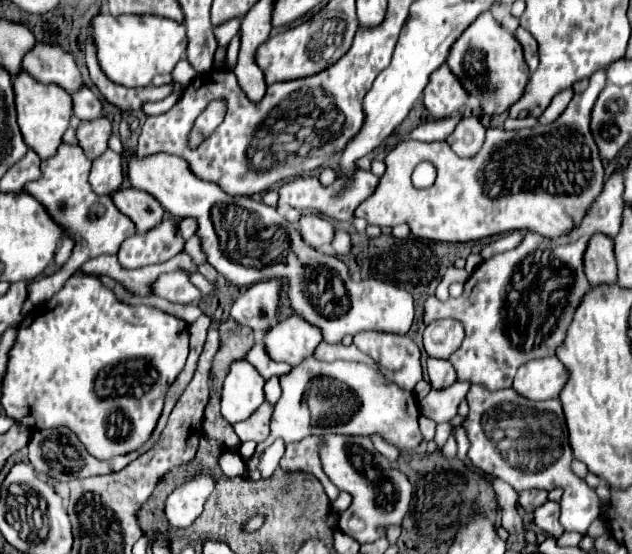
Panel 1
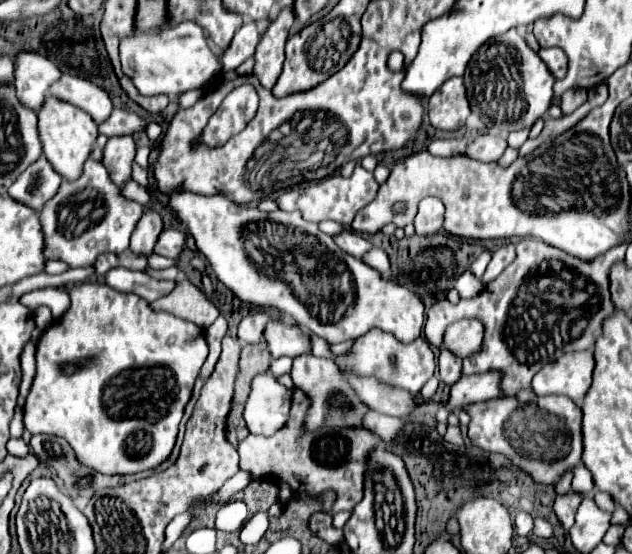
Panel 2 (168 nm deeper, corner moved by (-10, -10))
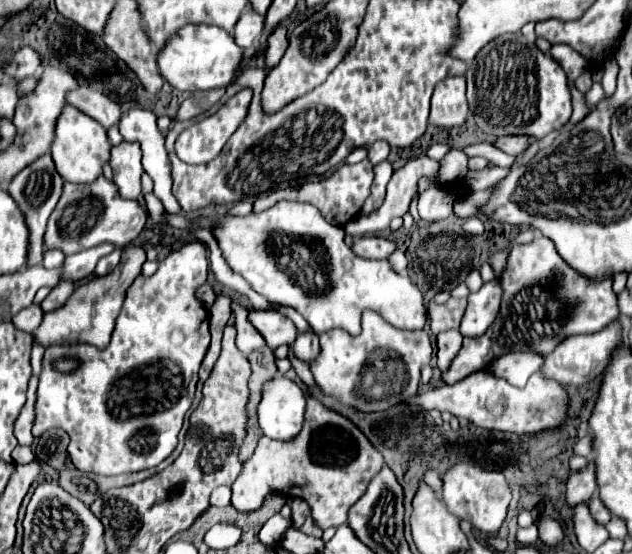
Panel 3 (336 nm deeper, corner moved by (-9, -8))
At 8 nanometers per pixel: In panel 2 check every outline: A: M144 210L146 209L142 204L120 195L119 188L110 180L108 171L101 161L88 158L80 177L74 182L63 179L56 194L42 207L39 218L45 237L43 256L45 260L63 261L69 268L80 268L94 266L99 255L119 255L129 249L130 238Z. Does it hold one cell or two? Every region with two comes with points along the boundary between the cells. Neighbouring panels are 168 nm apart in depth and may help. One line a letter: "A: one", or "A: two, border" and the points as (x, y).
A: one

